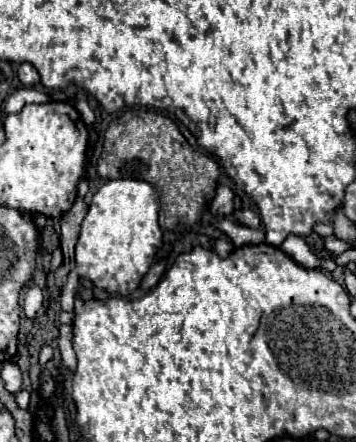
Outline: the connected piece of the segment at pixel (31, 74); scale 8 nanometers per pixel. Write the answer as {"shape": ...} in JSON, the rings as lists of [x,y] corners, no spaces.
{"shape":[[[22,63],[18,67],[18,79],[24,83],[24,85],[36,85],[40,81],[40,75],[38,71],[30,65],[30,63]]]}

